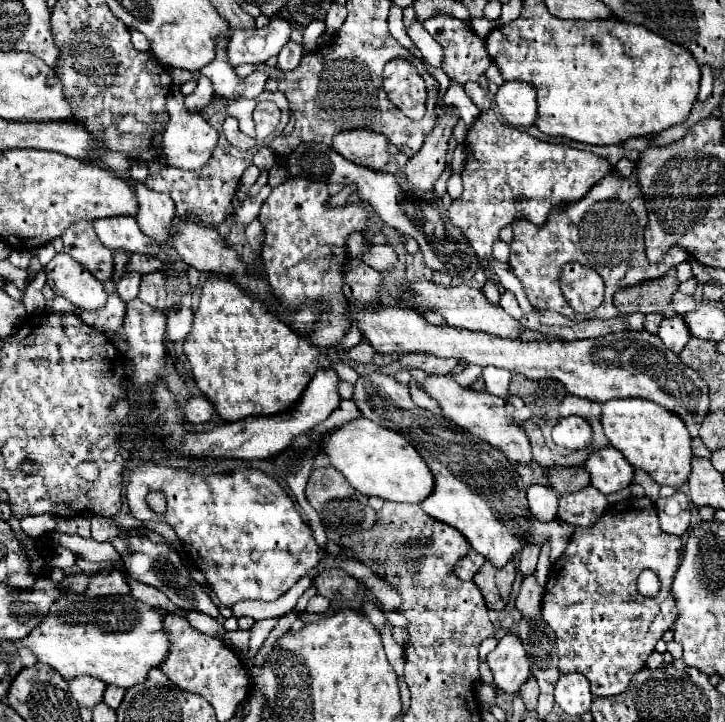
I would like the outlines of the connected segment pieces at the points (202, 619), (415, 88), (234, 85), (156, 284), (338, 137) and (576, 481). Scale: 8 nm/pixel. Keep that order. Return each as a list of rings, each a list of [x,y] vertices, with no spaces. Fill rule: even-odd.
[[[184,610],[184,618],[200,632],[204,634],[210,634],[210,636],[216,636],[216,638],[222,638],[226,632],[222,628],[222,622],[218,618],[212,618],[212,616],[206,616],[202,612],[194,612],[194,610]]]
[[[394,58],[384,66],[384,90],[408,118],[420,120],[426,114],[426,82],[404,58]]]
[[[220,36],[217,39],[216,58],[200,72],[212,80],[216,96],[226,96],[230,100],[256,98],[260,92],[264,92],[264,82],[268,80],[268,76],[264,72],[256,72],[256,74],[250,74],[248,78],[240,78],[234,72],[234,68],[228,64],[227,44],[228,38]]]
[[[160,270],[144,274],[142,282],[140,282],[138,298],[154,308],[164,310],[164,306],[166,306],[166,274]]]
[[[364,128],[342,130],[340,134],[334,134],[332,148],[338,154],[346,156],[350,162],[372,170],[380,170],[390,158],[388,138]]]
[[[550,466],[546,468],[546,476],[550,486],[554,486],[560,494],[566,494],[570,490],[580,490],[582,486],[588,486],[588,474],[578,466]]]

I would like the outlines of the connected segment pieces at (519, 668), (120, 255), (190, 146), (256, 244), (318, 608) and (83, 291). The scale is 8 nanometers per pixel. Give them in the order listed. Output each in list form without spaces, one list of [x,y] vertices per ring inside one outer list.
[[[506,634],[486,658],[494,682],[508,694],[516,694],[530,678],[530,662],[526,650],[516,634]]]
[[[122,250],[114,252],[114,282],[116,282],[120,276],[124,276],[124,270],[126,270],[128,260],[130,260],[130,256],[124,254]]]
[[[172,90],[170,98],[166,102],[168,110],[168,124],[164,130],[164,154],[166,154],[166,164],[176,166],[180,170],[196,170],[208,162],[212,156],[212,150],[216,148],[218,142],[218,132],[200,116],[190,112],[184,106],[184,94],[180,90]]]
[[[254,220],[246,226],[246,238],[248,238],[248,244],[253,250],[257,252],[261,250],[264,234],[262,234],[262,226],[260,226],[258,220]]]
[[[318,594],[318,596],[310,598],[310,602],[308,602],[308,606],[306,606],[306,612],[308,612],[308,614],[320,614],[320,612],[326,612],[328,606],[330,606],[330,600]]]
[[[66,252],[56,254],[46,264],[46,284],[54,294],[64,296],[80,310],[96,310],[106,304],[106,292],[102,284]]]

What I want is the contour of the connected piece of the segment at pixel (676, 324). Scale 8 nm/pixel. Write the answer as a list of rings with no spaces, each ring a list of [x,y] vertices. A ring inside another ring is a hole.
[[[676,314],[674,318],[666,318],[660,324],[658,336],[662,336],[662,342],[670,350],[674,350],[678,354],[686,346],[686,342],[690,340],[690,330],[688,330],[688,326],[684,322],[684,316],[682,314]]]

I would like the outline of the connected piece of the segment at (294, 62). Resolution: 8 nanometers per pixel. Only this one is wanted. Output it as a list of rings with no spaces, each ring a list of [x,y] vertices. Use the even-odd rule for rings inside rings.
[[[290,40],[278,54],[278,68],[294,70],[302,60],[302,44]]]

